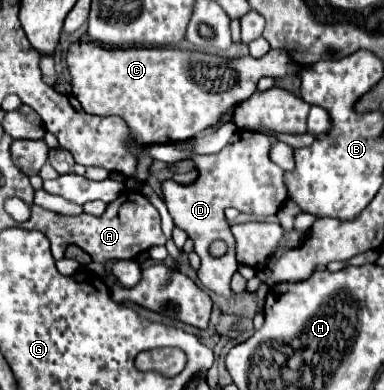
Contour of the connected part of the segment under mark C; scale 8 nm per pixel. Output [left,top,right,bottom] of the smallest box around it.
[67,42,297,182]

